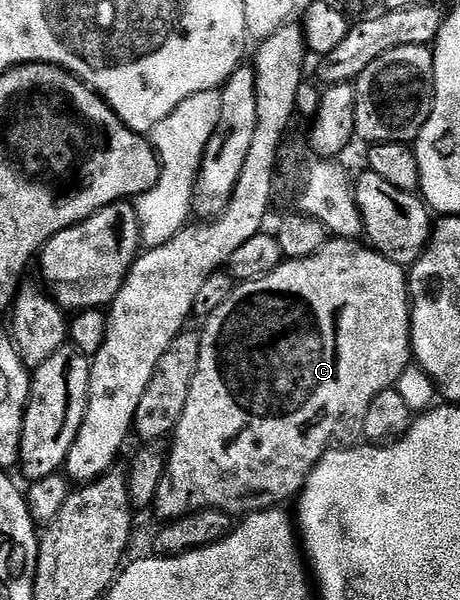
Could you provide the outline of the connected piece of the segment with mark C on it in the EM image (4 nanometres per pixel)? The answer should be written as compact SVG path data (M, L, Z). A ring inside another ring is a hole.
M328 238L327 244L317 249L317 253L304 259L288 259L265 277L240 282L225 305L206 316L204 323L207 324L201 327L201 353L189 389L189 401L185 401L185 413L181 413L181 421L173 432L167 452L167 468L161 477L161 485L157 485L153 511L163 521L179 519L207 507L215 507L232 517L246 517L256 511L270 511L276 505L283 505L286 499L294 500L302 492L312 469L328 451L336 445L351 445L364 438L365 413L369 411L369 405L373 405L373 397L394 388L401 373L413 363L408 272L400 263L386 259L374 247L354 239Z

